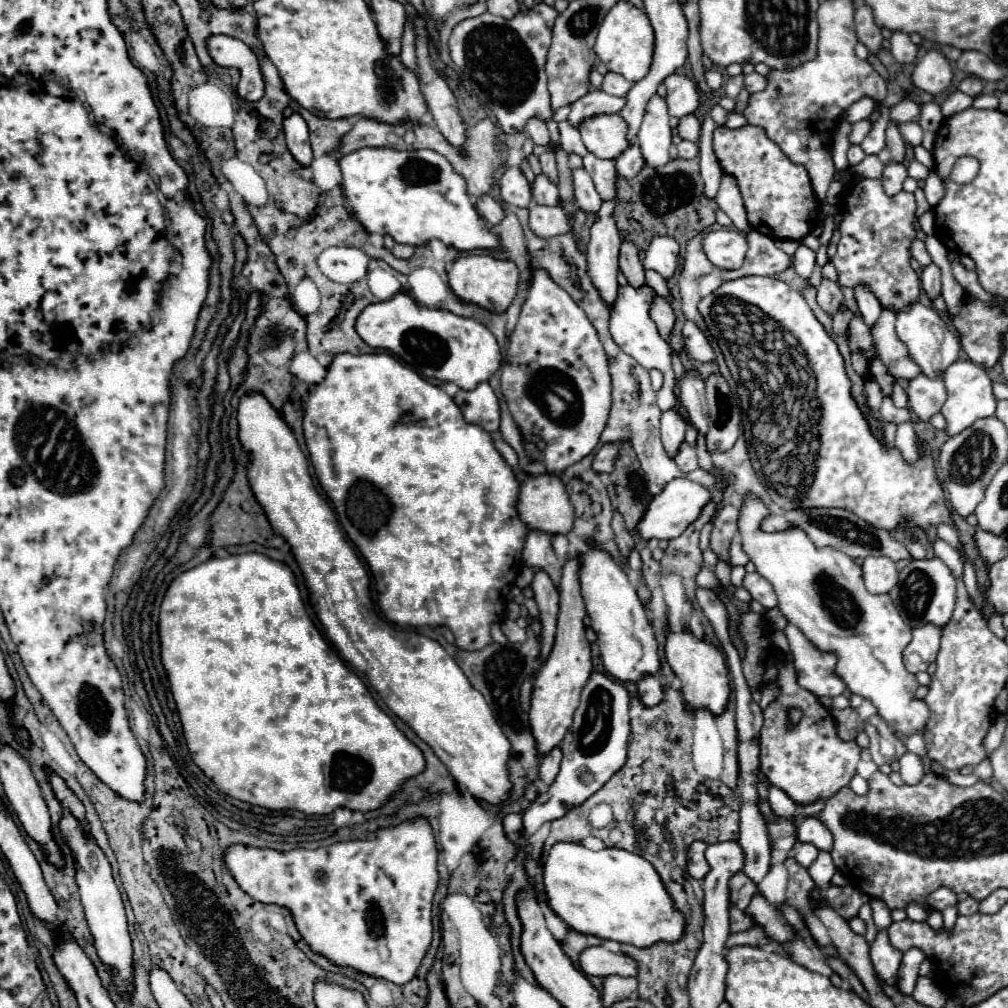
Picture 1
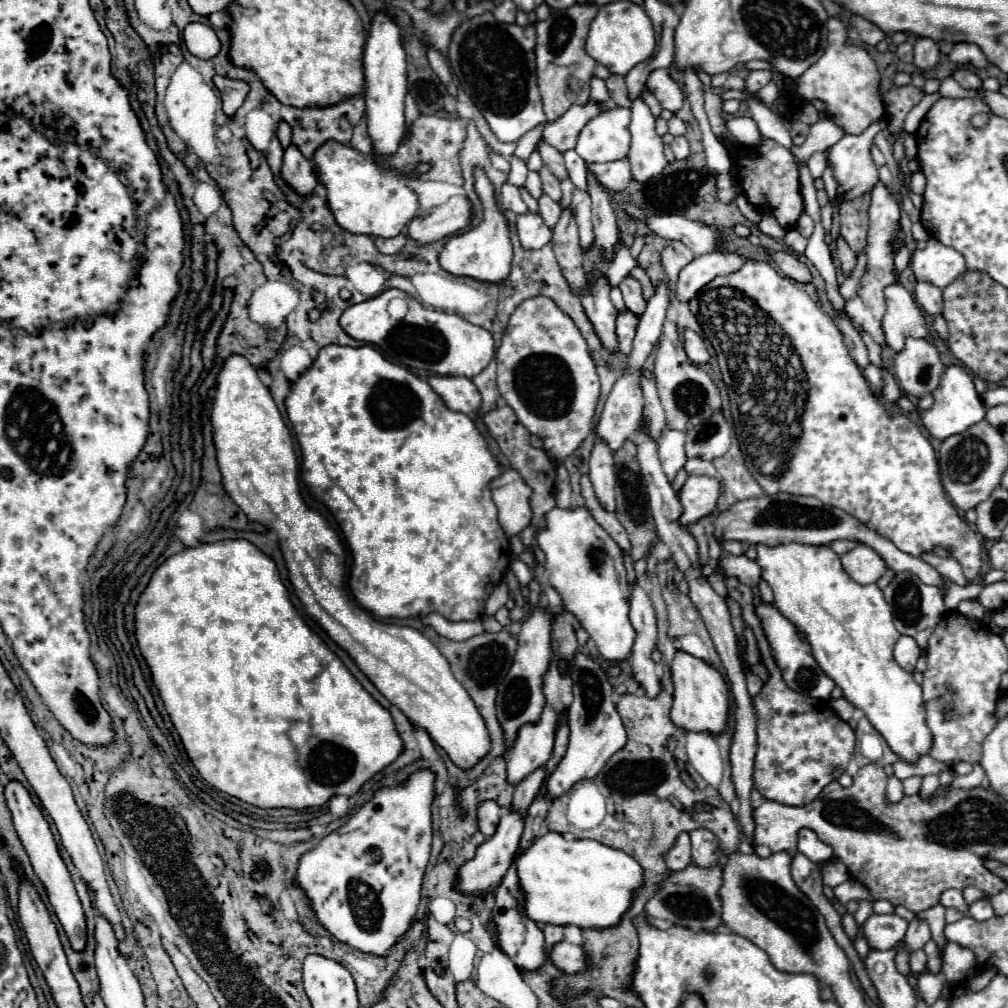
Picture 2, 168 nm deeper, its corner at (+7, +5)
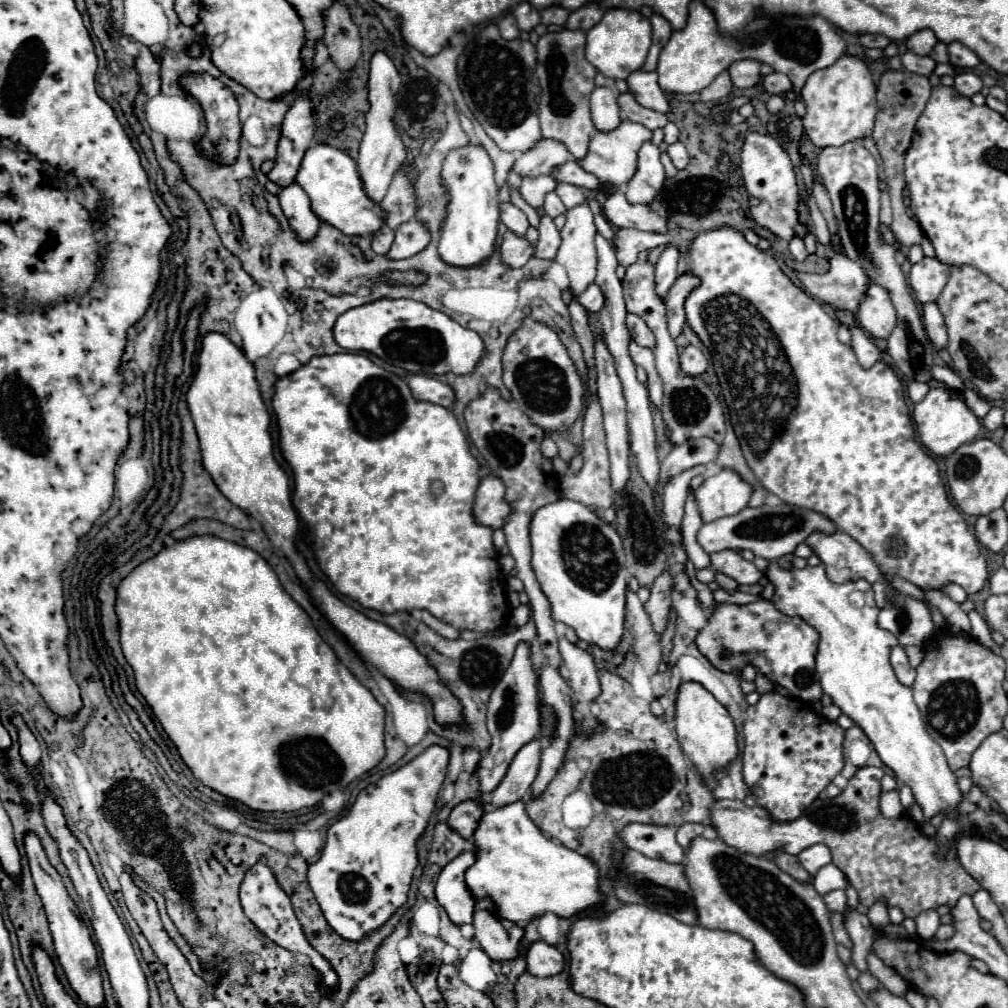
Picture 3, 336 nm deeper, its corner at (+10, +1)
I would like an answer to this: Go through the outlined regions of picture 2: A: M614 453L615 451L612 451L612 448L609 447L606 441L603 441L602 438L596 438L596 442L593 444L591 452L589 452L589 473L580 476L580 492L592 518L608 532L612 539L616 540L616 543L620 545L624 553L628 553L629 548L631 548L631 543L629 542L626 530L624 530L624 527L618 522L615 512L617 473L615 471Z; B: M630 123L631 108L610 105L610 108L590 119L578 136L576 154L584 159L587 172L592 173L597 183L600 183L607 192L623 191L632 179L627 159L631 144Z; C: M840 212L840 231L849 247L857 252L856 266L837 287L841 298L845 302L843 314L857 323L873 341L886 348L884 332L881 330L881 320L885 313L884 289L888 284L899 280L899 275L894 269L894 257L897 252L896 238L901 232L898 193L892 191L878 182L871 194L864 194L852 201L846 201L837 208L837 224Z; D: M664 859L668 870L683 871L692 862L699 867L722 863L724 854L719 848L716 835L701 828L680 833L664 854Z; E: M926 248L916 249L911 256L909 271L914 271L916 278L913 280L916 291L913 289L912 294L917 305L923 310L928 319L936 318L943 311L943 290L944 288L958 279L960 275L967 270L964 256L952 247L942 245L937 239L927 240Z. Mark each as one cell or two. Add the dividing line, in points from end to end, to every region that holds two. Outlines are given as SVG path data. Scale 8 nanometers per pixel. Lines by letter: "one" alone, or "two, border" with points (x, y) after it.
A: two, border (587, 473), (597, 500), (606, 509), (614, 512)
B: two, border (626, 158), (620, 158), (617, 161), (587, 164)
C: two, border (871, 194), (867, 207), (868, 224), (866, 239), (864, 246), (857, 252)
D: two, border (689, 832), (690, 847), (692, 861)
E: two, border (914, 283), (917, 281), (930, 282), (942, 290)

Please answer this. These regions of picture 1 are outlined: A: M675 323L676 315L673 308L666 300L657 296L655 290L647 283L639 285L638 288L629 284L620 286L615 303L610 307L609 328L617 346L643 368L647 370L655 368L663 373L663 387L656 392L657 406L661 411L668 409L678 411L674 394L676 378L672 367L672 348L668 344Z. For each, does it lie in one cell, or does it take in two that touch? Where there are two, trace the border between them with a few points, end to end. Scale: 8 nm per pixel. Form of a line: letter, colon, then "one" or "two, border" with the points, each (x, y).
A: two, border (655, 294), (649, 308), (649, 315), (658, 333), (667, 341)

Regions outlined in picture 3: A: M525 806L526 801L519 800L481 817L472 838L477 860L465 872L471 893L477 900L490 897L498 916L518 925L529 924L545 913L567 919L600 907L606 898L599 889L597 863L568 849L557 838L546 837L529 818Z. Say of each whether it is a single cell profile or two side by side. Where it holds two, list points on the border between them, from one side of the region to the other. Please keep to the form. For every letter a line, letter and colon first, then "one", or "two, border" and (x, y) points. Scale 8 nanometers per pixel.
A: one

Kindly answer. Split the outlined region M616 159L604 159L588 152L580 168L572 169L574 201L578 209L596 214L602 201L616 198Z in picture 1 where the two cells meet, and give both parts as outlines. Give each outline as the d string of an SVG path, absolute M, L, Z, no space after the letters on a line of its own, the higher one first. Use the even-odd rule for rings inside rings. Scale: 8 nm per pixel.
M588 152L582 157L582 165L589 172L595 189L602 201L616 198L616 183L618 179L616 159L604 159Z
M584 166L572 169L572 184L574 187L574 201L578 209L596 214L601 207L602 198L599 196L591 175Z

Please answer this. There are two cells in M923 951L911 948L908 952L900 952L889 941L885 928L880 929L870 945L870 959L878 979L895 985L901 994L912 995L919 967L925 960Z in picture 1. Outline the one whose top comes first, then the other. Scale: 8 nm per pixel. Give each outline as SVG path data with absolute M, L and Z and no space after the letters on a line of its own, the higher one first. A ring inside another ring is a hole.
M885 928L880 929L870 945L870 959L878 979L890 985L896 985L897 973L903 958L900 952L889 941L889 935Z
M911 948L908 952L903 953L895 985L901 994L912 995L917 977L919 976L919 967L925 958L923 951L917 948Z

